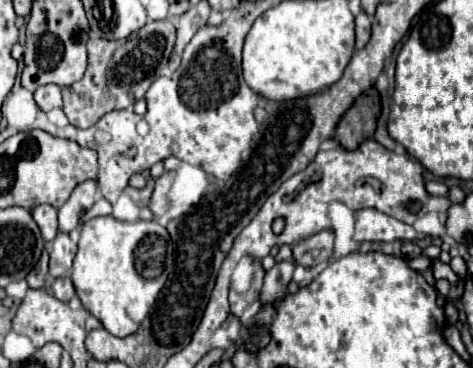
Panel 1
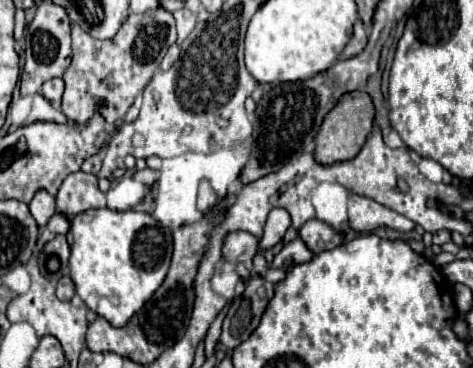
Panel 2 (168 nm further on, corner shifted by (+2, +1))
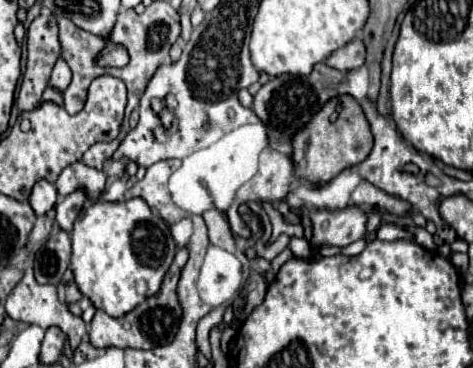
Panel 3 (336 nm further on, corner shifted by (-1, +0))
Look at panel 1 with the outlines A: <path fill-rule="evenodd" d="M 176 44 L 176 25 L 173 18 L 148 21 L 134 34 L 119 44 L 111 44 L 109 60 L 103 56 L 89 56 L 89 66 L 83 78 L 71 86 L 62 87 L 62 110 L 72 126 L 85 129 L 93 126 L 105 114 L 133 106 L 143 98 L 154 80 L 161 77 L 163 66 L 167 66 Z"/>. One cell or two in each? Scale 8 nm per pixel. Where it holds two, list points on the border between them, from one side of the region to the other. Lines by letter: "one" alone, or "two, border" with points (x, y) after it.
A: one

